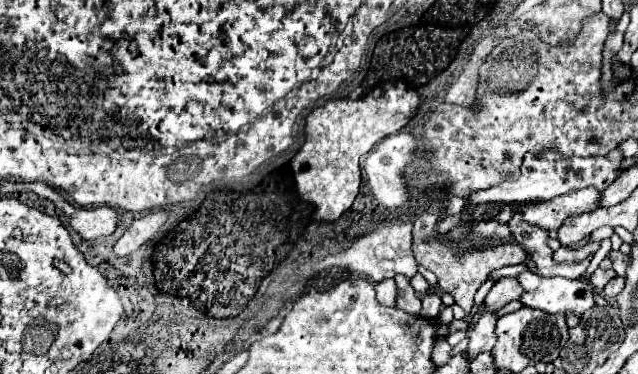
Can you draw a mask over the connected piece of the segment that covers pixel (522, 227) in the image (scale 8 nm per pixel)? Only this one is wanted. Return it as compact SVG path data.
M519 214L513 216L513 220L509 222L509 228L511 228L515 242L521 244L527 250L529 260L537 264L537 270L541 276L577 276L581 278L594 256L591 254L579 264L557 264L553 260L551 248L547 246L549 234L545 230L539 230L537 226L527 224Z

